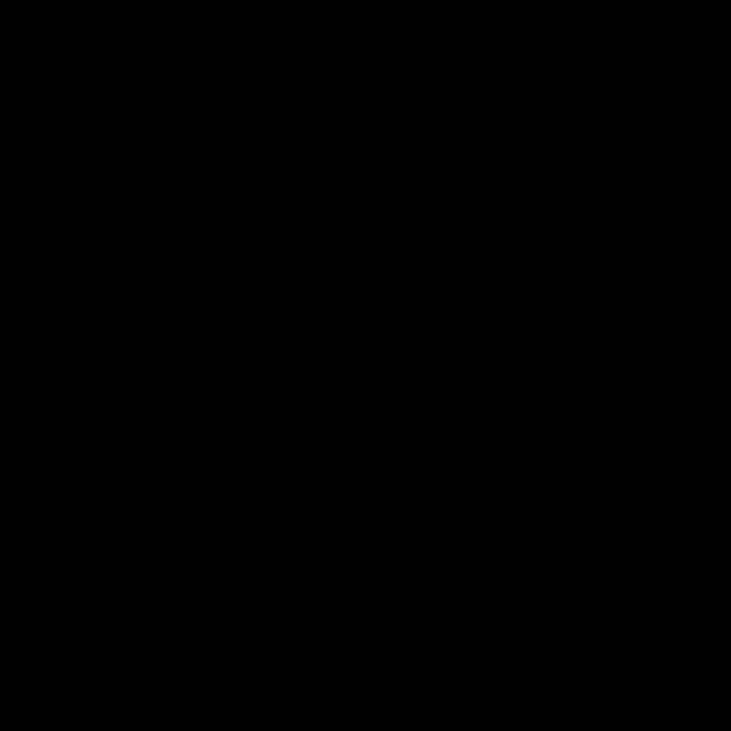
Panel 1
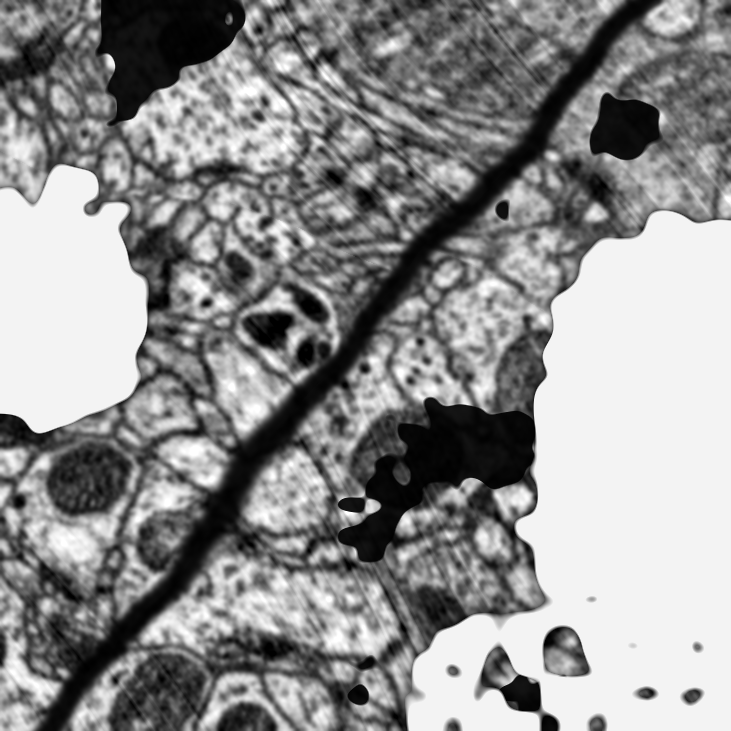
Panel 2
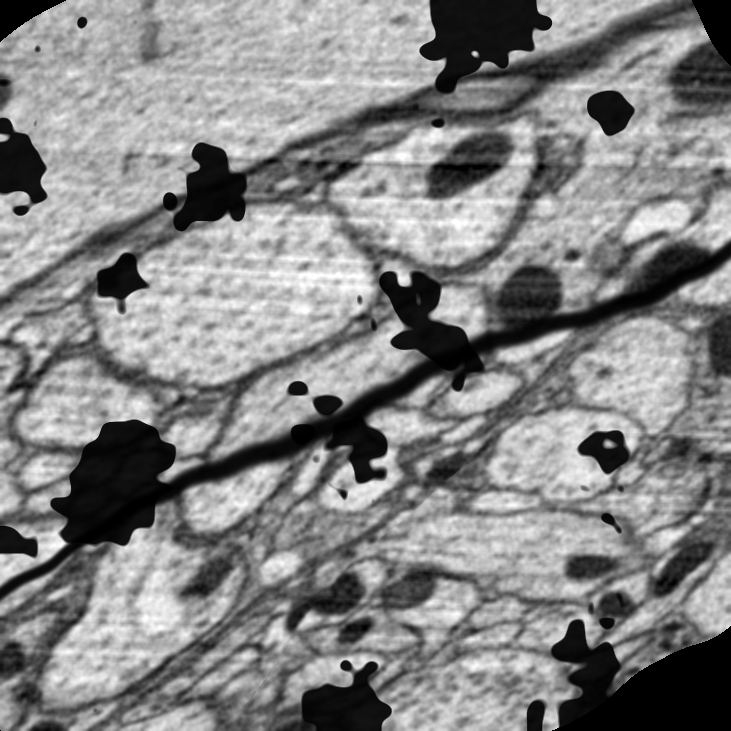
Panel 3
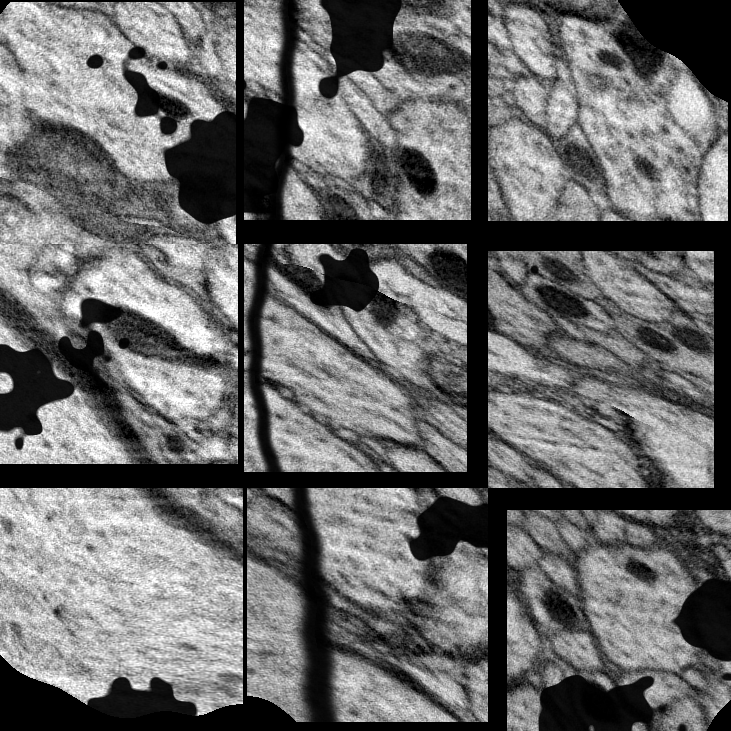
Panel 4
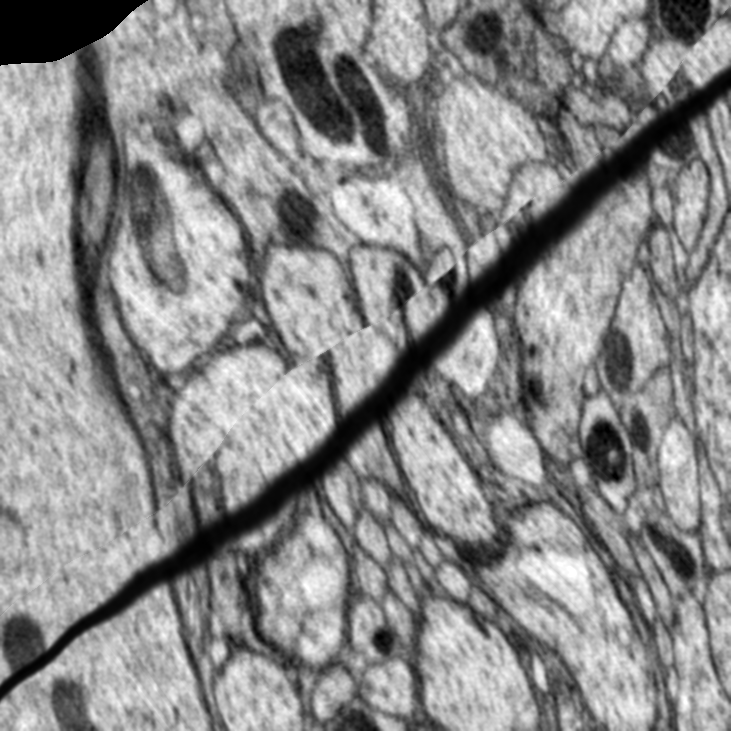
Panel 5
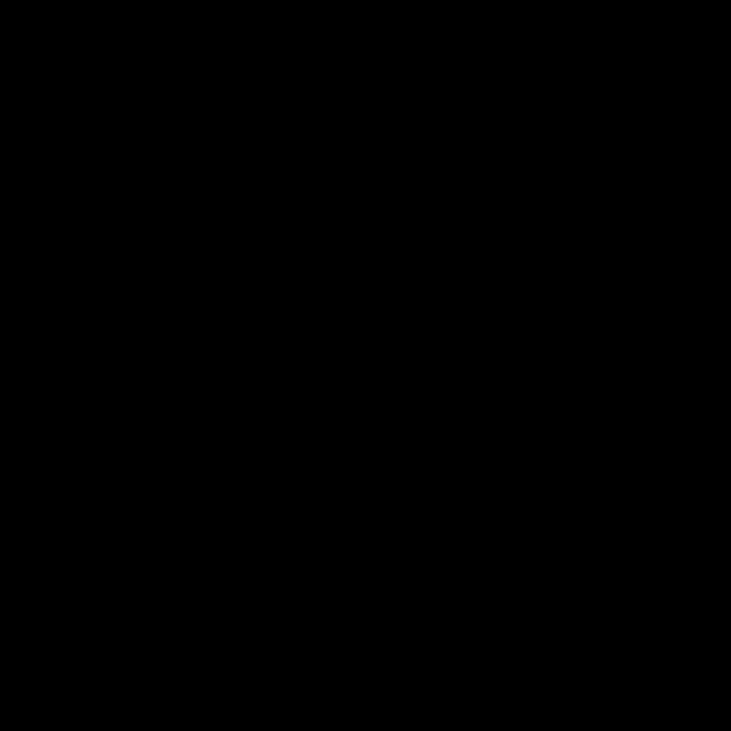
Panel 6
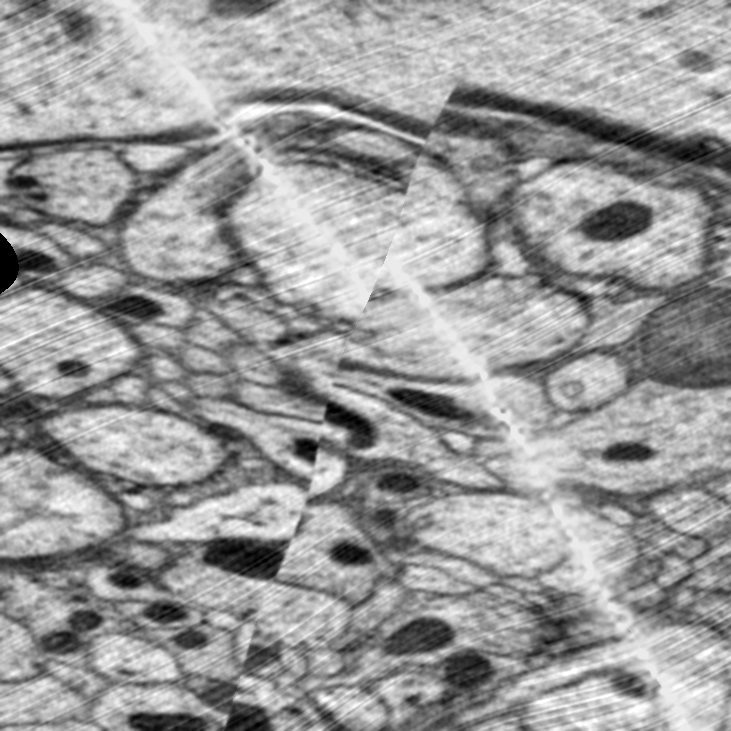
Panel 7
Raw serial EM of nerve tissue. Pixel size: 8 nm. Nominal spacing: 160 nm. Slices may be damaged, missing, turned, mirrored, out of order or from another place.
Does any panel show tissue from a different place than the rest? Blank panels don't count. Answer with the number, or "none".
2

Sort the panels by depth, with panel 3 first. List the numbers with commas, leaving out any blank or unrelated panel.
3, 5, 4, 7

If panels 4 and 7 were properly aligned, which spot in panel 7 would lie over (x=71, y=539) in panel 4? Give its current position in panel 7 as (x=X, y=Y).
(x=567, y=36)

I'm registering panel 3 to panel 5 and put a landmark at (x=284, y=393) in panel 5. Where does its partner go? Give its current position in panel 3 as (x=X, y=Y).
(x=306, y=289)

